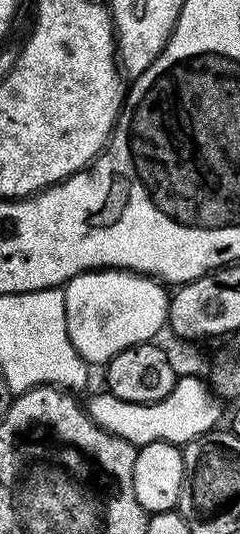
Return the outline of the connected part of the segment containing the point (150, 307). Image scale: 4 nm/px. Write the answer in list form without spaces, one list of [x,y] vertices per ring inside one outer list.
[[[88,270],[71,278],[63,290],[65,296],[65,320],[69,340],[73,340],[73,348],[88,364],[106,364],[117,352],[125,352],[125,348],[133,348],[138,342],[152,341],[159,329],[167,326],[168,291],[154,278],[146,274],[133,274],[130,270]]]

